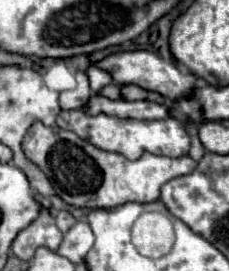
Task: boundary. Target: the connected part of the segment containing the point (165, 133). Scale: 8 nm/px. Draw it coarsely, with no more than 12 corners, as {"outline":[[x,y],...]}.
{"outline":[[84,110],[56,124],[106,152],[186,156],[190,136],[176,118],[120,120]]}

